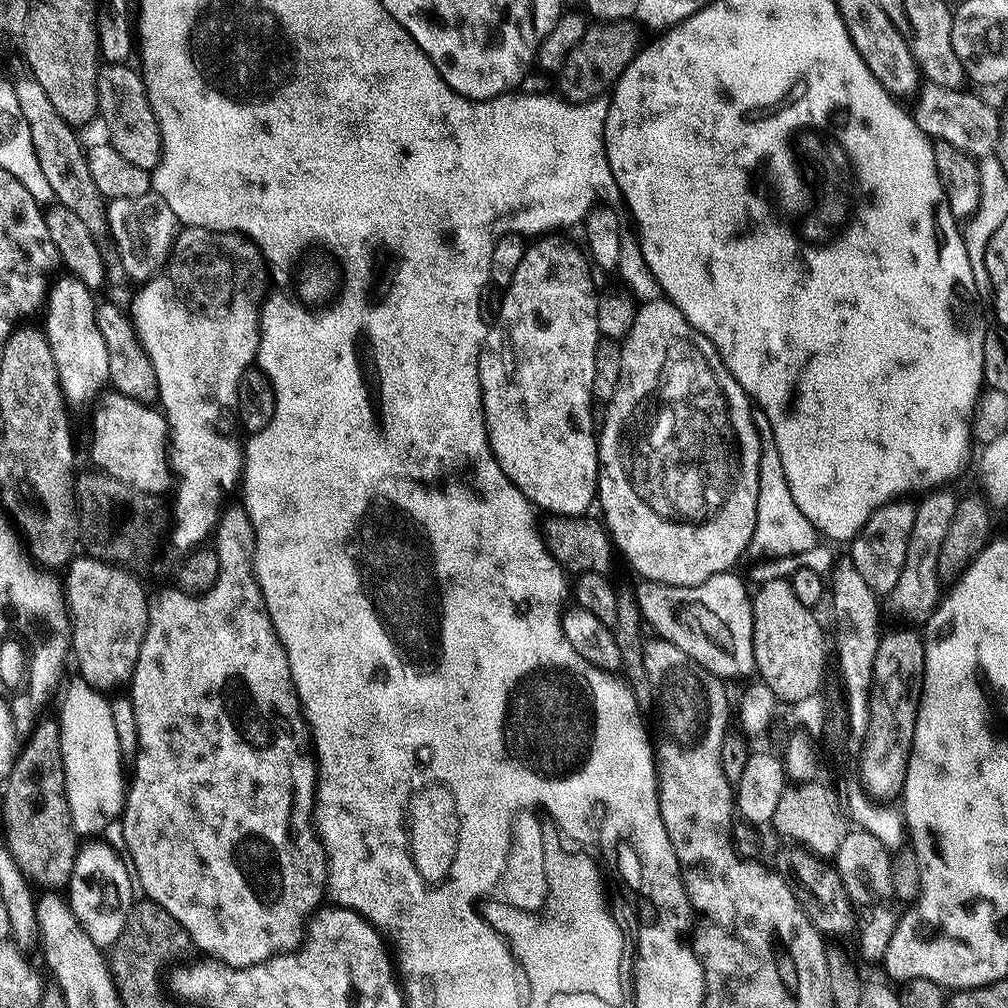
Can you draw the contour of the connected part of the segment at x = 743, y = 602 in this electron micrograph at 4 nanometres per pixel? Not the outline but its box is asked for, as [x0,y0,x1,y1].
[634,570,756,678]

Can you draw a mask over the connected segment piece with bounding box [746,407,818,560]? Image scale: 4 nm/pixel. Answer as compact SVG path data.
M753 407L752 421L760 443L758 462L758 504L757 524L753 538L748 544L747 555L756 560L784 560L787 556L800 556L808 552L818 541L818 533L813 524L798 510L794 494L790 494L790 482L786 478L786 466L782 466L778 446L774 442L774 430L761 408Z

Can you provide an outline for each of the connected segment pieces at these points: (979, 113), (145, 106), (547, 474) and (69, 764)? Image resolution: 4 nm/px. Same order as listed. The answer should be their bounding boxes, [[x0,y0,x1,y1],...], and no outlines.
[[914,83,1000,157],[96,63,160,170],[478,238,602,516],[58,678,126,827]]

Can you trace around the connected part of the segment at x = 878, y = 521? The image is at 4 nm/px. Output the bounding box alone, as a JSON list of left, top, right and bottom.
[848,501,915,596]

